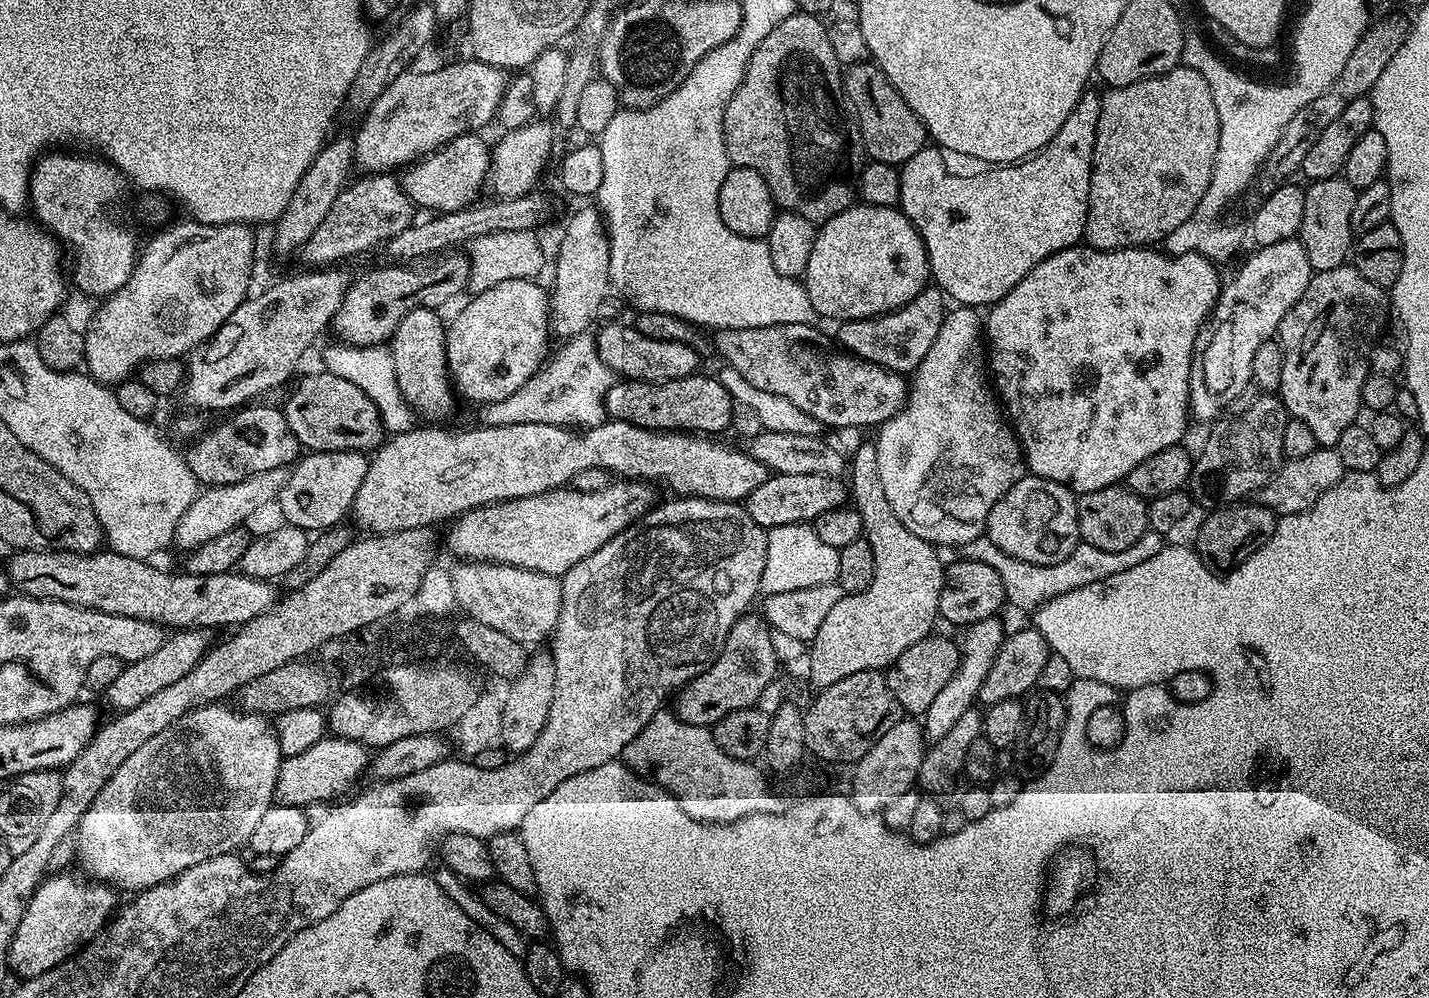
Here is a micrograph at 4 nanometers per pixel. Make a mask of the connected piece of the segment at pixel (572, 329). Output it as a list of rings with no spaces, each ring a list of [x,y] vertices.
[[[580,208],[569,218],[560,240],[560,253],[556,256],[556,289],[553,287],[550,292],[550,328],[560,338],[589,331],[593,327],[592,319],[604,304],[604,291],[610,288],[610,246],[606,225],[603,215],[592,208]]]

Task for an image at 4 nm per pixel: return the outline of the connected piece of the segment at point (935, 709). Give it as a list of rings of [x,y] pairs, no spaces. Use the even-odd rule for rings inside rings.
[[[991,616],[982,622],[967,625],[963,632],[964,640],[962,639],[960,644],[958,670],[950,678],[950,682],[946,682],[942,694],[936,695],[934,702],[930,702],[928,711],[922,716],[922,731],[925,737],[932,742],[941,740],[946,734],[946,730],[950,730],[954,726],[954,722],[958,722],[958,718],[962,718],[962,714],[966,714],[966,710],[977,703],[982,682],[986,680],[986,674],[990,674],[990,670],[994,666],[994,658],[1004,644],[1006,627],[1004,628],[1000,618]]]

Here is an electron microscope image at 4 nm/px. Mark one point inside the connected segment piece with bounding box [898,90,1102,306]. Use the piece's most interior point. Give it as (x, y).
(983, 233)

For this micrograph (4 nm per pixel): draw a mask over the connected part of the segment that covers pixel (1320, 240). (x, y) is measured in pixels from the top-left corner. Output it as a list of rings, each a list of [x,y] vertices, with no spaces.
[[[1343,178],[1330,180],[1313,180],[1304,188],[1304,201],[1306,206],[1302,210],[1302,226],[1298,239],[1306,250],[1306,258],[1310,258],[1310,266],[1313,273],[1322,270],[1334,270],[1342,266],[1349,259],[1354,247],[1354,233],[1352,230],[1352,215],[1354,214],[1354,202],[1358,195],[1357,189],[1350,186],[1350,182]]]

